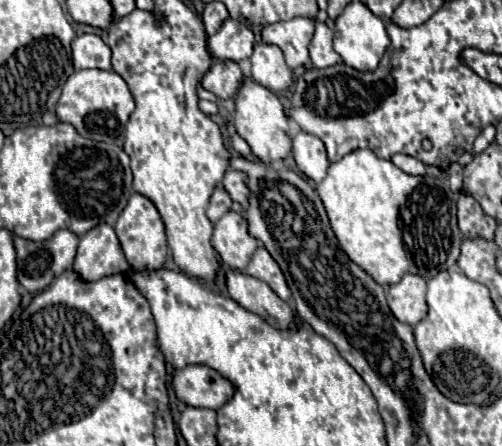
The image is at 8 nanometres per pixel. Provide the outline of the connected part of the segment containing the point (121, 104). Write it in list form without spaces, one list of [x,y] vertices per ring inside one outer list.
[[[78,70],[68,76],[62,96],[56,104],[56,116],[60,122],[72,124],[80,136],[110,142],[114,144],[120,134],[124,134],[124,126],[134,110],[134,100],[128,90],[128,84],[114,70]]]

